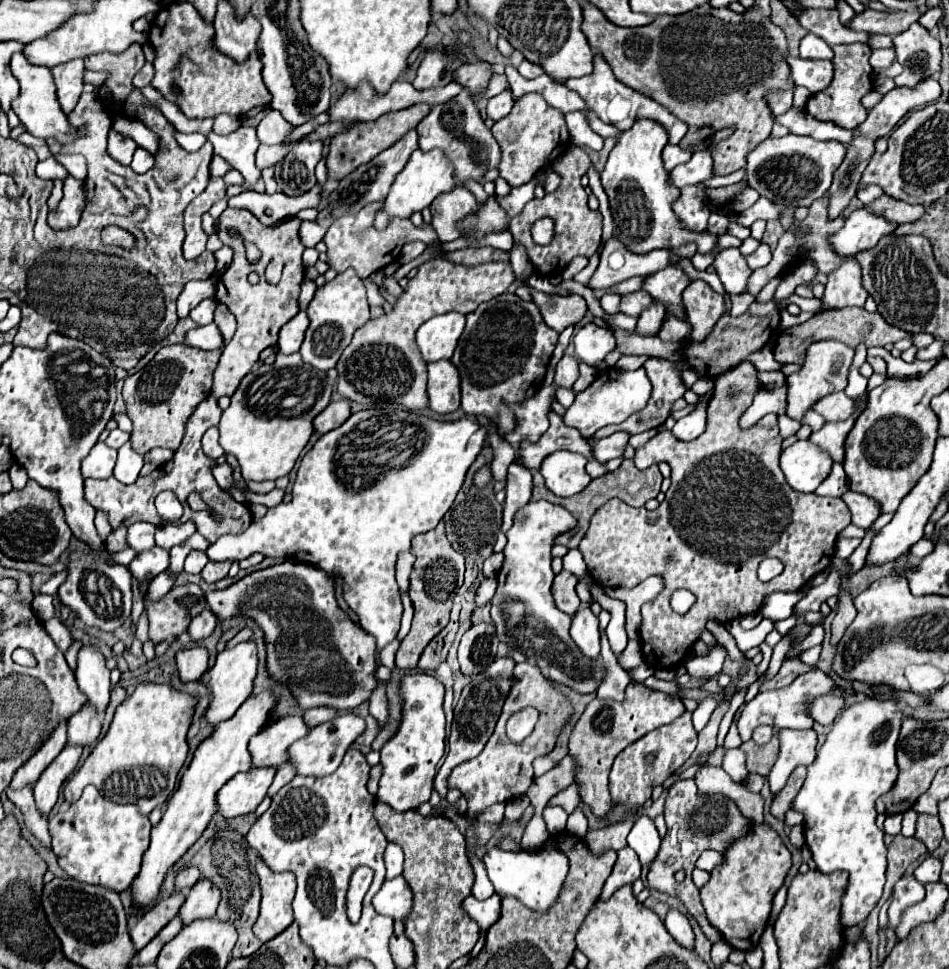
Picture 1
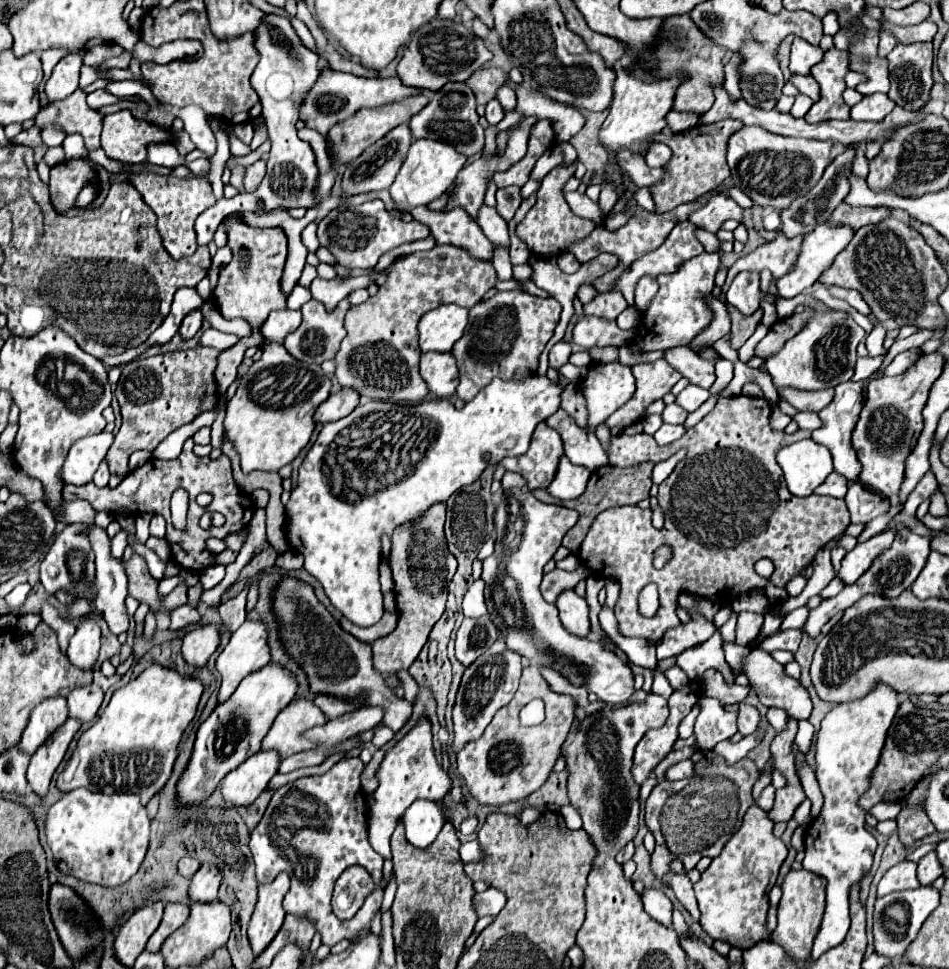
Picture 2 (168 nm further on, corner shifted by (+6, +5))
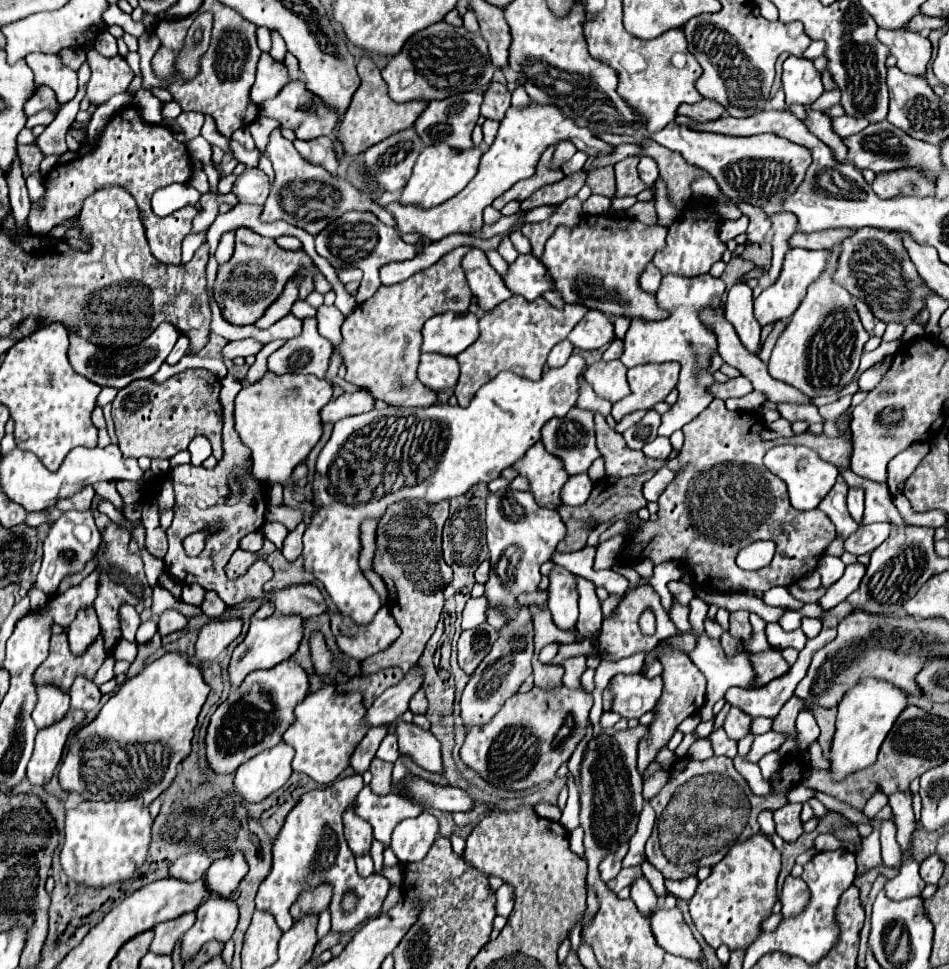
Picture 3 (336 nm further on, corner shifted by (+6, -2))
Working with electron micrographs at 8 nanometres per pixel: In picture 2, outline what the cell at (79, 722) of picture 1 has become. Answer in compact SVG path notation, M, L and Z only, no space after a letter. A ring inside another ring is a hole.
M94 683L78 687L68 695L68 715L78 721L92 721L102 705L102 689Z

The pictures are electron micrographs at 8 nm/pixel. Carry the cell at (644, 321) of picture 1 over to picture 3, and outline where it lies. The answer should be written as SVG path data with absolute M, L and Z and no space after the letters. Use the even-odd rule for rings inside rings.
M650 262L650 264L646 266L646 270L642 272L642 276L640 276L640 288L654 294L654 292L658 290L658 286L660 286L660 280L662 280L660 270Z

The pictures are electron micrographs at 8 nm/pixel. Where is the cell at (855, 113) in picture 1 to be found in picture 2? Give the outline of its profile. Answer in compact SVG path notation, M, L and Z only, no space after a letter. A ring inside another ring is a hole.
M836 47L828 49L822 61L812 67L812 75L820 85L820 99L804 115L808 123L820 123L826 119L850 119L850 107L842 99L846 89L844 75L848 71L848 51L840 51Z

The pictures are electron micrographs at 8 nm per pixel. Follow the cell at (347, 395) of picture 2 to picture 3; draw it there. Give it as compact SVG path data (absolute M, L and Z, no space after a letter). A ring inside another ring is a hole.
M356 390L356 392L344 392L342 396L330 400L328 406L320 412L322 422L338 422L342 418L354 416L354 414L364 414L374 408L374 398L368 390Z

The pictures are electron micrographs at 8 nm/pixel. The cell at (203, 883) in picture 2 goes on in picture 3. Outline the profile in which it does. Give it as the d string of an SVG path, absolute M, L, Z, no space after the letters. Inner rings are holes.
M234 852L234 858L226 856L214 860L206 872L206 886L212 896L230 896L240 880L248 874L248 864L242 852Z

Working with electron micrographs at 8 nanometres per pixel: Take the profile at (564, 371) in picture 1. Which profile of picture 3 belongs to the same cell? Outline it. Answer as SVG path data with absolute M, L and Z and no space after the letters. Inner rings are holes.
M568 340L558 342L558 344L552 348L550 356L548 356L548 366L550 366L550 368L564 366L564 362L568 360L568 356L570 356L572 352L574 352L574 346L572 346Z

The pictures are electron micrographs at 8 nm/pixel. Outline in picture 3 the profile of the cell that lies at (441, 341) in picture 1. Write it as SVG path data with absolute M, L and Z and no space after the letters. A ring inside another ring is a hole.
M436 314L424 324L422 352L438 352L444 356L458 356L480 336L478 314Z

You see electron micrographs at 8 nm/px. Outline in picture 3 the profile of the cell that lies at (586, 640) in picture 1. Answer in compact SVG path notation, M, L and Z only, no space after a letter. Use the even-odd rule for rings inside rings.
M554 566L548 580L548 608L554 624L560 630L574 630L578 620L578 590L574 574L562 566Z

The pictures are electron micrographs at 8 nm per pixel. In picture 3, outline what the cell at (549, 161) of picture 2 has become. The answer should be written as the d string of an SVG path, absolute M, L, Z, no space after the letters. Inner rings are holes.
M560 142L556 146L556 152L554 152L554 158L552 158L552 166L554 168L560 168L564 162L568 162L576 152L576 146L572 142Z

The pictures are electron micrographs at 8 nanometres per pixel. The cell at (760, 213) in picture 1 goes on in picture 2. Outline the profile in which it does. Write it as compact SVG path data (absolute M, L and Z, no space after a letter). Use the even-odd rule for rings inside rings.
M718 193L702 209L698 209L696 213L692 213L690 221L694 225L710 231L710 233L716 233L726 219L742 221L742 215L744 215L744 209L742 207L738 207L728 195Z

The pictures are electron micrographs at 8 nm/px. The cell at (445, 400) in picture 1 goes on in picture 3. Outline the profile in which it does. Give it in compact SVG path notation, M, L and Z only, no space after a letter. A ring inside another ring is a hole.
M422 354L418 366L418 378L424 386L436 392L452 388L458 382L458 362L452 356Z

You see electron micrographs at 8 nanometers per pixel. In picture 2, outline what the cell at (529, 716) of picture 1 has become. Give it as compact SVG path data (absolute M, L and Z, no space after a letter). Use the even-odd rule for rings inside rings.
M540 699L530 701L522 711L520 711L520 725L524 727L538 725L545 719L544 702Z

